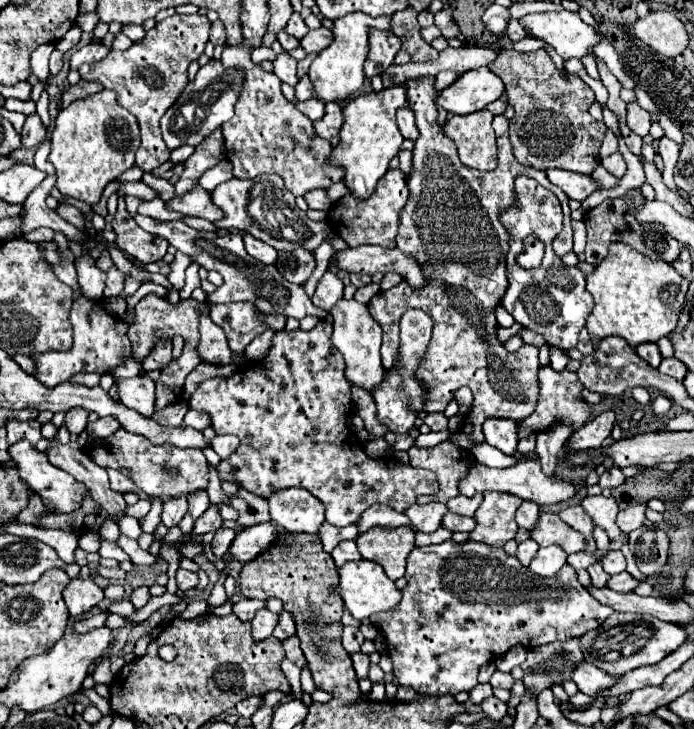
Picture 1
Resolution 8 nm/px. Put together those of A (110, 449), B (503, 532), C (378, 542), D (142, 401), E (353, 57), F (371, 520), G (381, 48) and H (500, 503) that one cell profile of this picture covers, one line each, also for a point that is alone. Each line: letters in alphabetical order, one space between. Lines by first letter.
A
B H
C
D
E
F
G

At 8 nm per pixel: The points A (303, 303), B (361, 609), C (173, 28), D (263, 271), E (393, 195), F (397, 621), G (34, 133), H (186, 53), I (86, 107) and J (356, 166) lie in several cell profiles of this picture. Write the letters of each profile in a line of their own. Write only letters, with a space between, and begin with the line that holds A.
A D
B
C H
E
F
G
I
J

